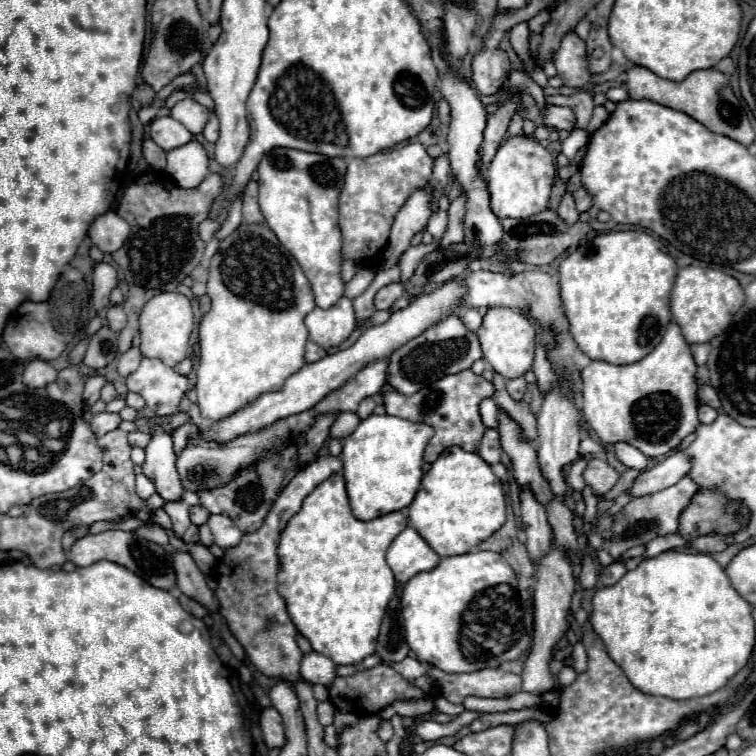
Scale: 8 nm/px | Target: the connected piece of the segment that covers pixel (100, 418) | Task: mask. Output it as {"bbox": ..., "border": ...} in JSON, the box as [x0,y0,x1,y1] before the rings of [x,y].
{"bbox":[89,411,121,437],"border":[[[103,411],[103,413],[95,413],[95,415],[91,417],[89,427],[91,427],[91,431],[95,433],[95,437],[101,437],[101,435],[117,429],[119,423],[121,423],[121,419],[119,419],[117,413],[105,413],[105,411]]]}

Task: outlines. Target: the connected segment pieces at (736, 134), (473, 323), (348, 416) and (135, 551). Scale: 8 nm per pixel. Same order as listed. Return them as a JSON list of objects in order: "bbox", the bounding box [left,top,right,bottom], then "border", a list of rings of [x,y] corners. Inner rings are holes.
[{"bbox":[625,67,755,145],"border":[[[633,67],[627,71],[625,83],[627,83],[627,91],[629,91],[631,99],[649,99],[659,105],[683,111],[689,117],[693,117],[695,121],[703,123],[709,131],[727,135],[727,137],[739,141],[741,145],[751,145],[755,141],[755,133],[751,129],[745,109],[741,107],[739,99],[733,95],[727,77],[715,69],[693,71],[685,81],[675,83],[675,81],[655,75],[653,71],[649,71],[645,67]]]},{"bbox":[463,309,483,331],"border":[[[467,309],[467,311],[463,313],[463,321],[467,323],[467,327],[471,327],[471,331],[477,331],[477,329],[481,327],[483,317],[479,315],[479,311],[477,311],[477,309]]]},{"bbox":[331,413,361,439],"border":[[[341,413],[339,419],[331,425],[331,439],[347,439],[355,431],[359,421],[361,419],[357,417],[357,413]]]},{"bbox":[69,529,175,591],"border":[[[109,529],[109,531],[97,533],[97,535],[85,535],[73,543],[73,547],[69,551],[69,559],[77,567],[87,567],[87,565],[93,565],[101,559],[109,559],[109,561],[119,563],[119,565],[127,567],[129,571],[137,573],[141,579],[145,579],[153,587],[159,587],[165,591],[171,591],[175,587],[175,571],[171,567],[171,545],[165,545],[165,547],[155,545],[147,539],[139,539],[131,531]]]}]

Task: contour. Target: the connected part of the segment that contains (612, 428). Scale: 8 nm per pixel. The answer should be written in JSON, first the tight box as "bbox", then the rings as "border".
{"bbox":[581,321,699,459],"border":[[[671,321],[667,325],[667,333],[663,335],[661,343],[641,361],[631,365],[611,365],[605,361],[591,361],[581,371],[581,407],[583,417],[591,425],[591,429],[597,433],[603,445],[609,443],[631,443],[641,453],[645,453],[651,459],[663,457],[671,449],[677,449],[681,441],[695,431],[699,425],[697,419],[697,383],[695,383],[695,371],[697,365],[691,357],[689,343],[683,339],[679,325]]]}

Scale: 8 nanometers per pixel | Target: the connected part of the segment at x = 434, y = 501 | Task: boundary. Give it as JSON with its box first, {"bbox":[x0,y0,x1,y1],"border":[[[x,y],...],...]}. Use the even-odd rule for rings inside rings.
{"bbox":[409,447,505,557],"border":[[[451,447],[425,473],[421,491],[409,505],[409,525],[419,531],[439,557],[463,555],[505,523],[505,509],[503,485],[491,467],[476,452]]]}

